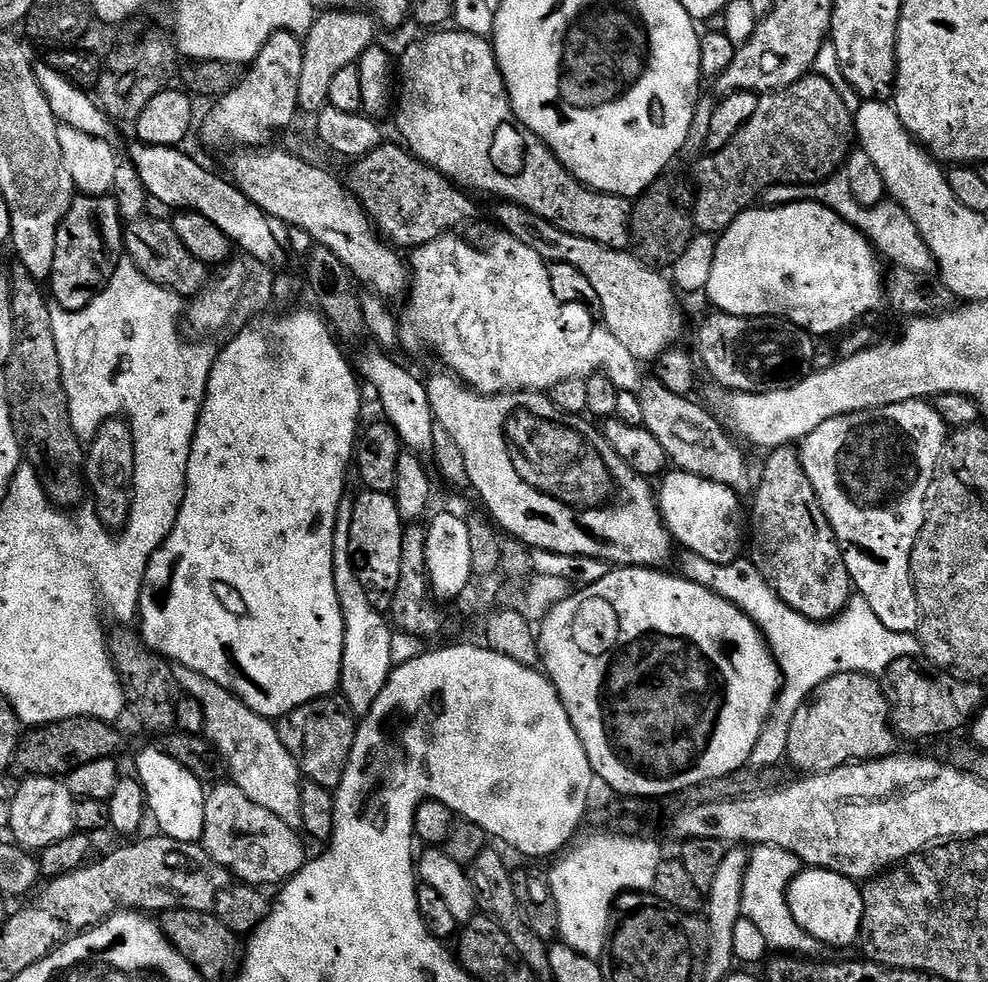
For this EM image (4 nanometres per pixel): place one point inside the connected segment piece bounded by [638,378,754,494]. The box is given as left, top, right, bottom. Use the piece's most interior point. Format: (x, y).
(695, 442)

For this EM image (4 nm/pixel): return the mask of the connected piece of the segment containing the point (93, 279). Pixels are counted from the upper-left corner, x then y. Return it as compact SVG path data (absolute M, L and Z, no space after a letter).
M80 194L73 199L70 210L66 210L58 226L50 279L51 299L65 312L77 312L90 306L96 295L114 278L114 270L125 255L124 229L115 196Z

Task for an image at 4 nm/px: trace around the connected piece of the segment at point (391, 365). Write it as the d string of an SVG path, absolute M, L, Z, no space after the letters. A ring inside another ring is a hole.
M379 350L372 353L358 364L358 376L365 385L376 391L380 404L384 407L383 419L394 426L400 436L400 443L407 451L417 454L431 453L434 446L434 426L436 417L432 415L428 389L423 379L419 380L412 372L407 372L391 355Z

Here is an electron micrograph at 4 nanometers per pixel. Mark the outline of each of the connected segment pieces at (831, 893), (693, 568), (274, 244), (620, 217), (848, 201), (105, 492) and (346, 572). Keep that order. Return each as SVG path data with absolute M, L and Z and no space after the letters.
M805 867L793 878L788 888L788 905L794 922L806 930L821 945L832 948L848 948L860 938L864 917L864 893L861 885L849 876L832 872L829 868Z
M696 555L682 556L680 564L684 567L683 575L744 611L756 623L768 647L776 653L776 659L780 662L782 687L752 751L750 764L755 769L775 768L787 757L790 722L794 722L794 714L798 714L800 707L811 700L812 691L822 686L822 682L838 674L851 672L864 672L868 676L879 677L894 662L907 656L916 658L921 655L919 635L886 630L878 614L874 614L870 602L866 602L862 595L853 595L833 620L811 620L786 606L786 602L782 602L782 598L770 590L751 559L739 558L729 564L718 565Z
M139 142L133 143L130 159L138 170L138 178L146 186L149 197L171 210L197 212L202 218L210 218L222 234L226 234L237 249L245 252L245 257L253 256L260 264L269 264L273 270L279 269L286 256L286 248L276 237L273 221L257 204L250 202L246 194L238 190L231 179L215 176L208 168L203 168L198 161L179 147L150 146Z
M436 30L431 34L425 35L428 36L425 40L420 40L417 44L410 45L401 54L400 64L398 60L398 99L394 104L394 117L396 116L396 128L400 131L401 138L399 137L399 139L402 141L403 147L407 148L413 156L416 156L421 163L428 164L431 168L437 168L447 180L452 181L456 185L457 189L467 189L472 194L481 192L484 196L497 196L495 198L497 201L522 206L538 218L546 218L546 222L558 226L558 230L566 230L578 238L590 238L594 242L598 242L603 248L627 249L632 242L633 201L623 196L611 196L605 192L593 192L586 185L579 184L564 169L562 162L558 162L556 155L517 118L516 111L513 110L512 103L508 100L508 89L504 87L504 75L500 73L500 64L496 60L496 50L492 47L491 43L485 37L475 36L474 34L459 30L451 30L452 32L444 31L448 30Z
M844 174L831 176L828 180L821 180L819 184L783 184L767 188L762 197L763 207L777 208L783 204L797 204L798 202L815 202L834 210L850 226L854 226L867 238L873 249L881 257L889 261L889 265L902 270L914 270L914 274L929 274L936 267L936 260L930 254L930 246L918 234L918 226L914 226L914 220L906 210L891 198L885 198L878 205L867 208L860 205L857 198L850 192L850 184Z
M123 418L107 420L98 430L96 437L87 445L84 474L87 491L96 499L96 517L109 530L123 530L128 525L134 495L132 479L135 465L136 451L132 428Z
M345 498L340 504L338 518L336 519L336 537L334 538L334 590L338 590L338 602L342 606L344 615L344 657L342 658L342 670L340 671L339 691L347 702L349 709L357 717L364 717L374 706L378 694L388 681L388 675L394 667L392 662L392 634L393 625L386 619L385 613L378 612L370 602L362 582L358 582L358 574L352 565L350 558L350 518L352 517L352 500Z

